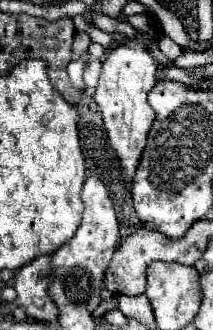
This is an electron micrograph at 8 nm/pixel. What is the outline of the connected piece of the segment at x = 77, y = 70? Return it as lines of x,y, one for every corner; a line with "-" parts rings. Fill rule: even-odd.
84,52
78,60
72,60
70,64
68,64
68,74
70,74
70,80
74,82
74,86
78,86
78,88
84,88
84,82
82,82
82,74
84,74
84,70
86,70
86,66
88,66
88,62
90,62
90,52

